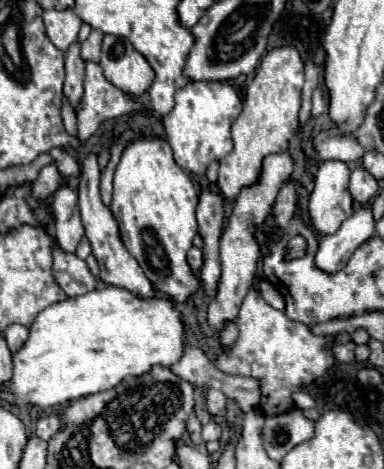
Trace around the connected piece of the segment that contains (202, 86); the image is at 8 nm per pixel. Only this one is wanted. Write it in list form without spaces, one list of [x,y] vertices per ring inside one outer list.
[[[210,80],[192,82],[180,88],[174,94],[174,100],[176,106],[162,120],[166,130],[166,140],[170,142],[174,150],[174,160],[182,170],[194,176],[204,176],[210,162],[222,160],[232,150],[230,128],[232,122],[242,112],[242,100],[236,88],[230,86],[228,82],[210,82]]]

